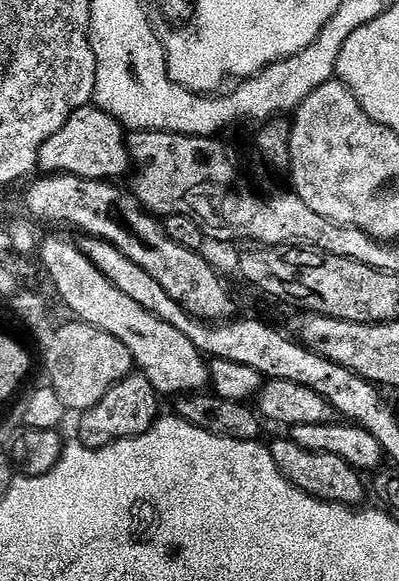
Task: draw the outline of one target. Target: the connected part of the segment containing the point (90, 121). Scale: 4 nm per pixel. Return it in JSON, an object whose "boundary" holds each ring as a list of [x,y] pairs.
{"boundary":[[[77,109],[71,119],[67,119],[67,123],[63,123],[63,127],[59,127],[59,131],[55,131],[55,135],[51,135],[43,147],[39,147],[37,169],[45,175],[66,173],[92,181],[116,182],[116,177],[123,176],[125,172],[128,174],[131,169],[126,130],[101,109]]]}

